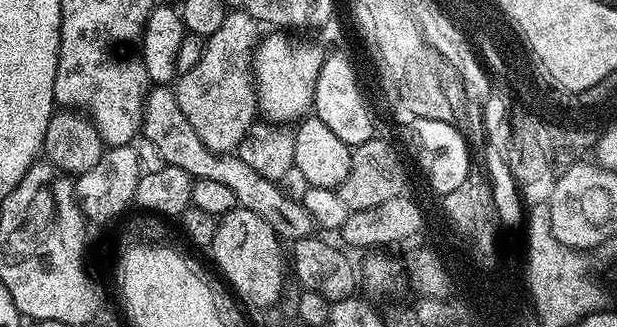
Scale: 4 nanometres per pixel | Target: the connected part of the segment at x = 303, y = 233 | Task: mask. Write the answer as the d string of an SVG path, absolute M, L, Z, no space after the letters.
M154 85L147 92L146 103L142 106L140 133L143 138L146 136L147 143L163 157L161 160L165 164L180 167L195 179L213 179L215 183L225 183L232 190L232 195L236 195L239 206L260 215L260 219L264 219L264 223L268 223L268 227L272 227L279 238L293 243L299 237L308 237L315 232L314 214L299 198L298 202L296 198L289 197L279 182L256 175L256 171L252 171L252 167L248 167L248 163L244 163L244 159L234 153L217 153L210 149L204 139L196 135L184 111L180 111L180 103L173 88Z

